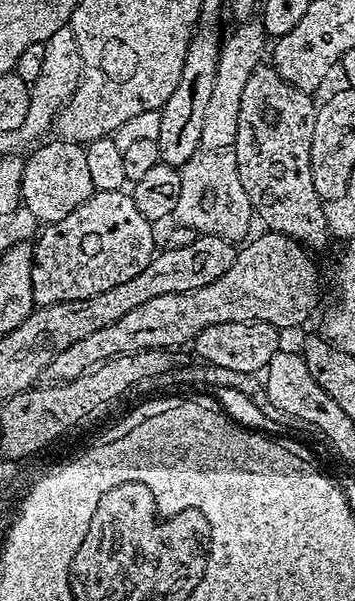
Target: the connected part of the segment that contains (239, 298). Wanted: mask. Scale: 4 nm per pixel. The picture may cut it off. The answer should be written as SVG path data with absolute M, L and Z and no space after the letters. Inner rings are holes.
M263 232L260 238L254 238L242 247L244 250L236 253L233 264L229 264L229 272L217 276L213 284L205 284L205 288L193 292L173 292L169 296L145 300L145 304L132 308L121 320L65 348L65 352L60 352L45 367L43 378L51 384L68 382L85 376L110 358L146 350L171 352L174 346L194 343L195 337L205 332L205 328L213 328L213 324L264 322L276 326L280 332L301 325L319 302L319 270L311 259L314 257L284 234Z

